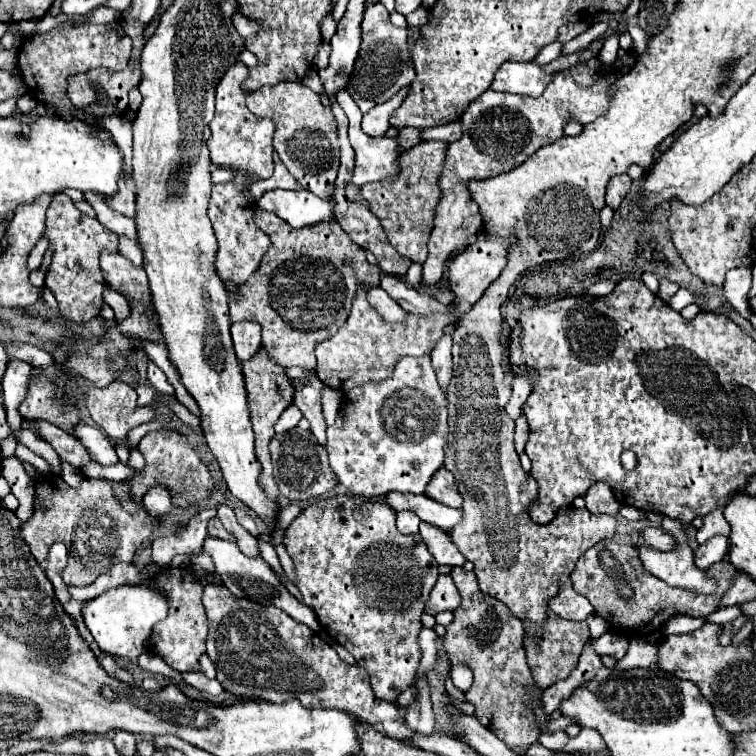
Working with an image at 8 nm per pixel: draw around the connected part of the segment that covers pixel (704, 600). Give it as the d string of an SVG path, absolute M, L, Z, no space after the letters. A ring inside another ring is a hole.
M603 540L591 546L579 558L575 570L571 572L571 582L573 582L573 588L593 604L595 614L601 616L611 626L613 632L619 632L621 636L627 636L627 638L635 638L635 636L647 636L659 630L671 614L709 616L711 612L715 612L723 592L729 589L729 582L735 574L735 568L731 566L731 562L723 560L711 565L707 574L717 581L717 594L705 596L691 590L687 592L683 588L673 588L661 582L659 578L655 578L653 574L647 574L647 570L643 570L643 564L639 562L639 552L635 546Z

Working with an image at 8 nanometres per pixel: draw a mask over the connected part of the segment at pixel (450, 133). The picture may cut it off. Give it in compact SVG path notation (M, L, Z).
M461 118L445 124L445 126L435 126L435 128L425 128L421 130L421 138L423 140L443 140L443 142L455 142L459 140L463 134L463 126L461 126Z

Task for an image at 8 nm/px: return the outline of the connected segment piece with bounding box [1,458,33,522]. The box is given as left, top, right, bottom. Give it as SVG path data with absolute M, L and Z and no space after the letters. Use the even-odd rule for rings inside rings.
M3 458L1 462L1 476L9 482L11 492L19 500L19 508L15 514L21 522L29 520L33 514L33 480L23 468L23 464L17 458Z

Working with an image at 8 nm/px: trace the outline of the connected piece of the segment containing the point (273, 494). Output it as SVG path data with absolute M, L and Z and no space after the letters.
M259 348L259 352L249 360L243 362L243 374L245 374L245 388L247 388L247 398L249 398L249 408L251 408L251 422L253 422L253 432L255 432L255 452L257 460L261 464L261 474L259 474L259 484L263 492L275 500L277 498L277 484L273 480L273 468L271 468L271 456L269 456L269 440L275 436L273 424L281 416L281 412L293 402L293 386L291 380L283 374L283 366L275 364L271 356Z

